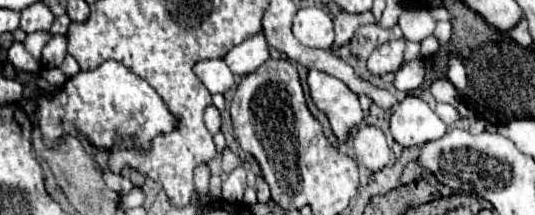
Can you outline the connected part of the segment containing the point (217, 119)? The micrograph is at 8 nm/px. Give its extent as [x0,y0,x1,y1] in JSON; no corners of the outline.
[205,104,221,134]

